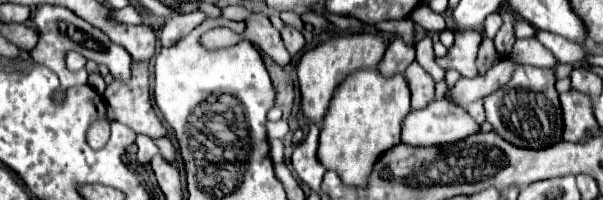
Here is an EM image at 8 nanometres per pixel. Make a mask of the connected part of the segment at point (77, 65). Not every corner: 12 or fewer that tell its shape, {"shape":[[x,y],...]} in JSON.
{"shape":[[76,51],[66,53],[66,67],[78,71],[86,59]]}

